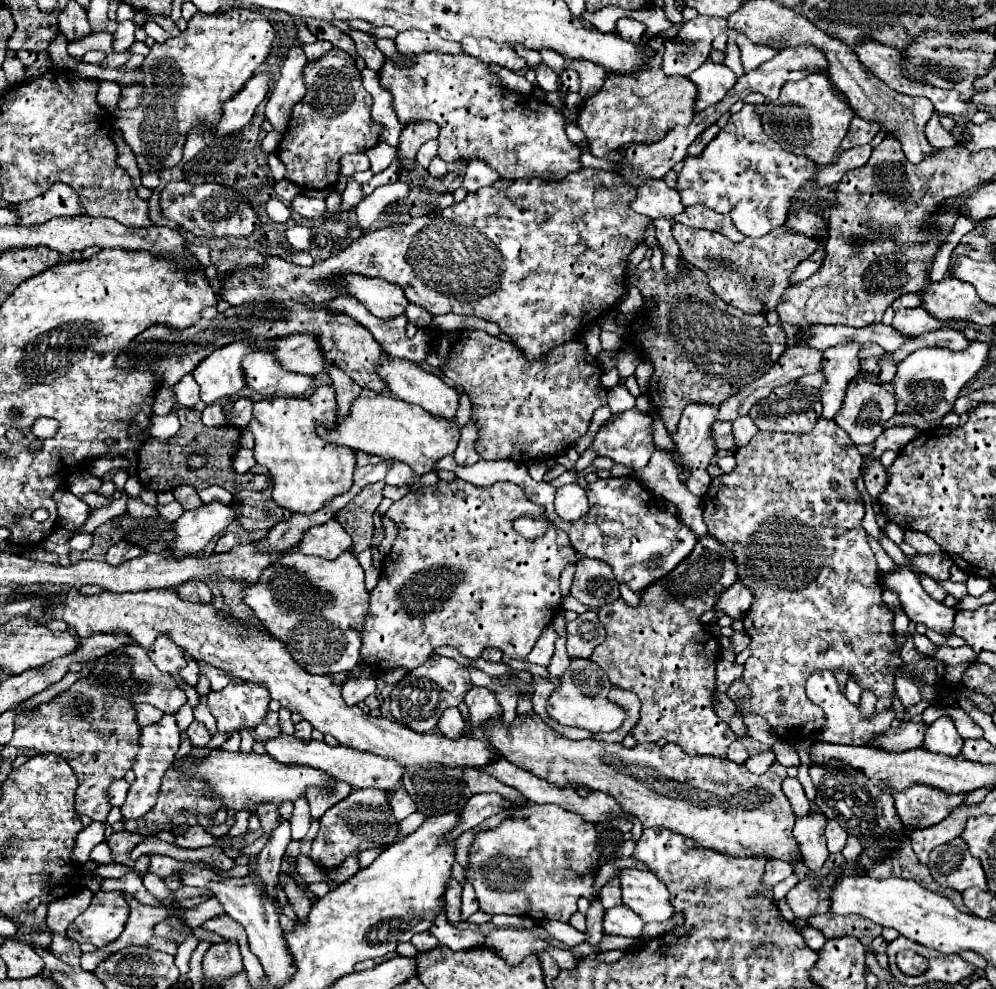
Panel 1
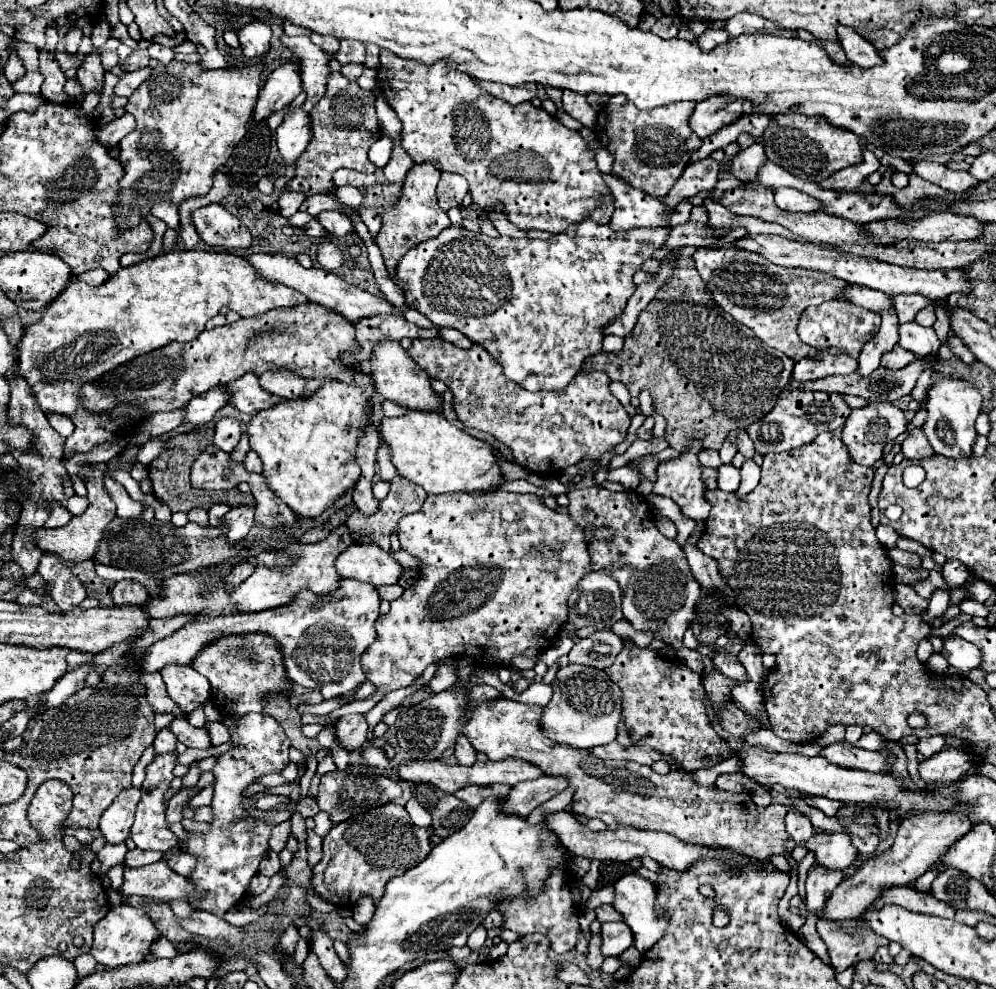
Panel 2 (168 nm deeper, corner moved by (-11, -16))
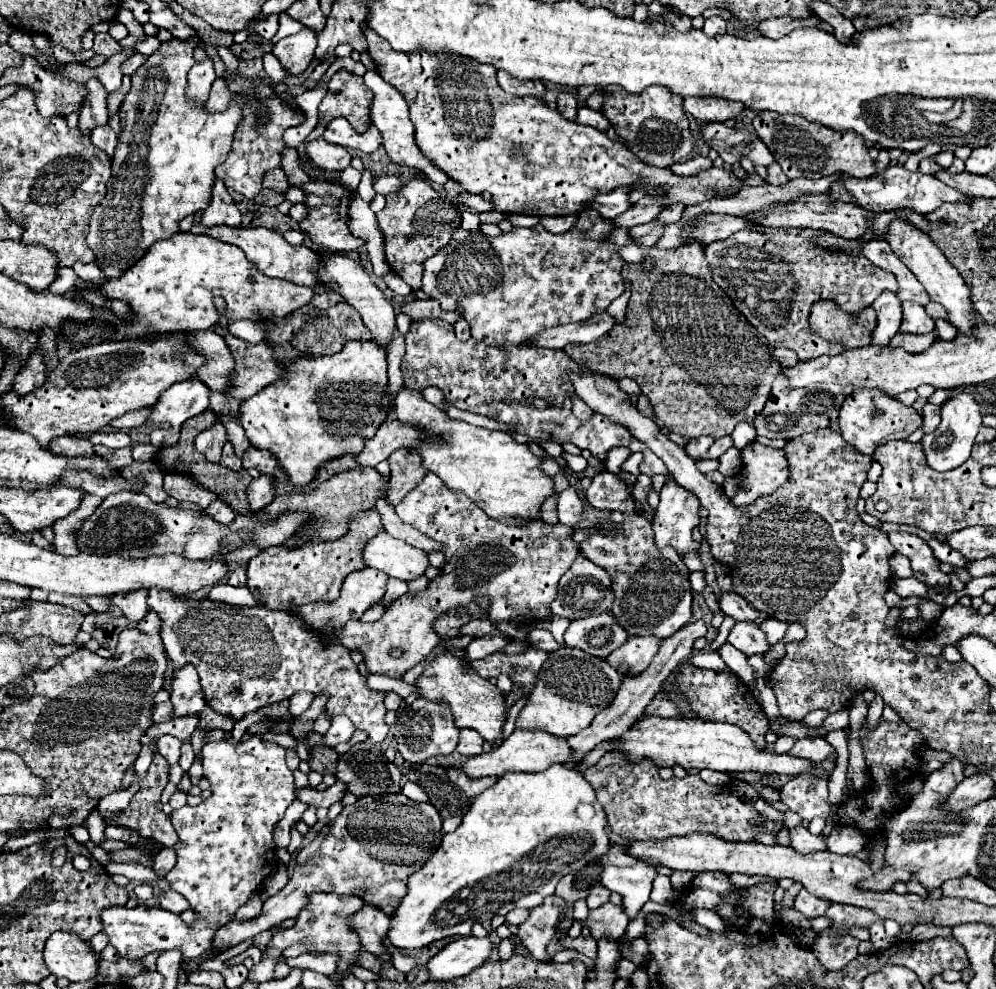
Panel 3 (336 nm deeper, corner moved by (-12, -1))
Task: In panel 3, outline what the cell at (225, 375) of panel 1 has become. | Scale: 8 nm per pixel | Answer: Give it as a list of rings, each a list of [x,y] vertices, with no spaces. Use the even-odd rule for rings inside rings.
[[[188,379],[172,385],[160,395],[160,401],[148,415],[148,425],[170,425],[178,429],[186,419],[200,415],[208,409],[210,393],[208,387],[198,379]]]

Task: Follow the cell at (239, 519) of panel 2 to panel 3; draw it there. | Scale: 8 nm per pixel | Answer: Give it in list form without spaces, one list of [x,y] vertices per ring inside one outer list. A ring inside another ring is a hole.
[[[260,475],[258,479],[252,479],[248,487],[250,509],[260,511],[266,505],[270,505],[274,497],[276,497],[276,477],[274,475]]]

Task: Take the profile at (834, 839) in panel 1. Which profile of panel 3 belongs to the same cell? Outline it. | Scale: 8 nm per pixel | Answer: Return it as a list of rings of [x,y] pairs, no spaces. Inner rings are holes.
[[[794,827],[794,829],[788,829],[788,835],[790,835],[790,847],[796,851],[796,853],[802,853],[802,855],[808,855],[808,853],[814,853],[814,851],[824,851],[826,849],[826,839],[822,835],[812,835],[806,827]]]

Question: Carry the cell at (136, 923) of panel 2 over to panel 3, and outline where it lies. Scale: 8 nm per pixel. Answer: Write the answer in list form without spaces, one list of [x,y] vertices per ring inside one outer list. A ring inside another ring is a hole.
[[[260,735],[236,745],[226,741],[206,743],[202,765],[204,777],[212,785],[212,797],[198,807],[182,807],[172,813],[172,825],[178,831],[178,843],[174,845],[178,859],[166,875],[170,887],[190,901],[196,923],[186,925],[180,915],[160,907],[104,909],[104,933],[108,933],[110,945],[118,947],[120,957],[140,959],[160,949],[178,949],[184,961],[202,961],[212,949],[214,933],[234,919],[236,911],[274,871],[272,831],[294,801],[294,779],[286,765],[286,749],[264,741]]]

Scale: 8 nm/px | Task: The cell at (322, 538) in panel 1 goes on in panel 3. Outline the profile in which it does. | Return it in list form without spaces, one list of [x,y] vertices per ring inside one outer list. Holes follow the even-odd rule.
[[[380,531],[364,549],[364,563],[390,577],[414,581],[428,569],[428,553]]]

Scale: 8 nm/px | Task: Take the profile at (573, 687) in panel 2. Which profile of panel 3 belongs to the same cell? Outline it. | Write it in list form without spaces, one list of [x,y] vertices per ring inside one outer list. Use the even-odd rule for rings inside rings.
[[[574,647],[558,649],[542,665],[536,687],[516,719],[516,727],[546,729],[556,737],[572,737],[586,729],[594,715],[614,701],[620,683],[622,675],[604,659],[596,659]]]

